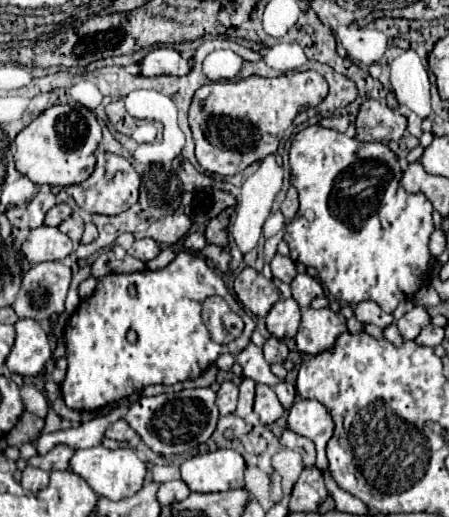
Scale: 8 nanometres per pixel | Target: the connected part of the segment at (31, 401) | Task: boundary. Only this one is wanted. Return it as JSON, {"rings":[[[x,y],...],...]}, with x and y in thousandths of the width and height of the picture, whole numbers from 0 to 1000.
{"rings":[[[53,743],[45,750],[45,762],[49,762],[58,793],[67,793],[71,801],[80,801],[94,810],[102,809],[107,801],[107,774],[102,774],[102,766],[89,754],[80,754],[71,743]]]}

